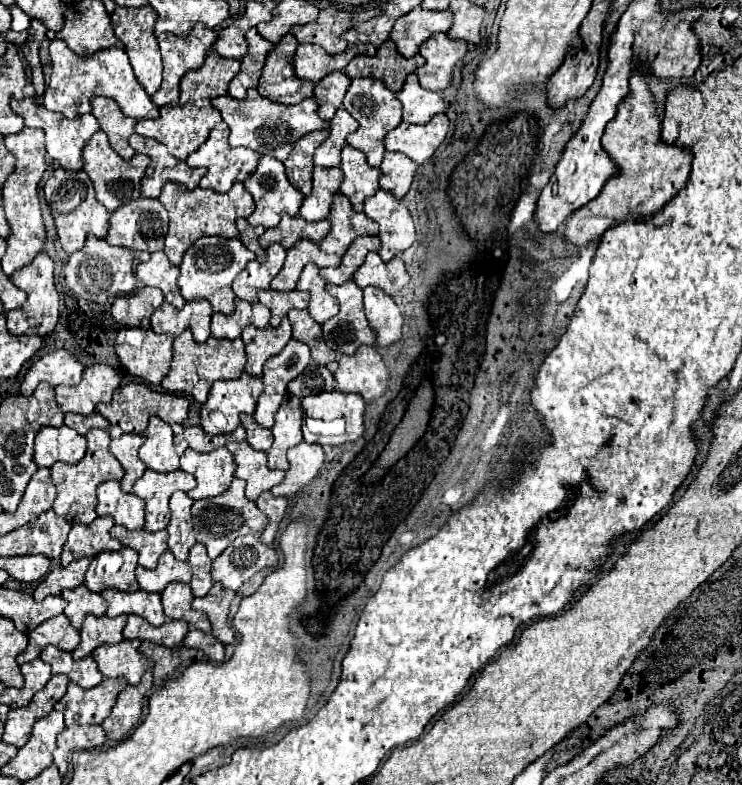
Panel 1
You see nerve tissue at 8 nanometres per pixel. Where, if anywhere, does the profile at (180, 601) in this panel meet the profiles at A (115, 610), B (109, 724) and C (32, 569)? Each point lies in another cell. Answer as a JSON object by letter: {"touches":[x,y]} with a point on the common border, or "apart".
{"A":{"touches":[162,605]},"B":"apart","C":"apart"}

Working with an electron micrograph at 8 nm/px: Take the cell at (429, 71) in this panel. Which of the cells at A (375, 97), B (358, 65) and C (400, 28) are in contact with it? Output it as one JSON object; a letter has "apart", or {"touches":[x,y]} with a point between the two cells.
{"A":"apart","B":{"touches":[423,62]},"C":{"touches":[428,37]}}

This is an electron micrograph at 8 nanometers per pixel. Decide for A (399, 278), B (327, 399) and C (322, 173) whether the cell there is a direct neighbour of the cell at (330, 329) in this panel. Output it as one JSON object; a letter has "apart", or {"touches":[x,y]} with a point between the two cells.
{"A":{"touches":[356,284]},"B":"apart","C":"apart"}

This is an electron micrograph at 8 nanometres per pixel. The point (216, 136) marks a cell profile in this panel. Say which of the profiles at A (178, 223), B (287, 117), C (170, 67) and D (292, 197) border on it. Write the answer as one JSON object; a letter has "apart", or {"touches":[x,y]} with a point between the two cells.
{"A":{"touches":[220,191]},"B":{"touches":[238,146]},"C":"apart","D":{"touches":[253,170]}}

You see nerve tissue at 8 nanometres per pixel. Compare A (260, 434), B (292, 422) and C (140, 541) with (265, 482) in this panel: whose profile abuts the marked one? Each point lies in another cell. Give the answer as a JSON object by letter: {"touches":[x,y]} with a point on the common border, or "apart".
{"A":{"touches":[253,447]},"B":{"touches":[269,466]},"C":"apart"}

